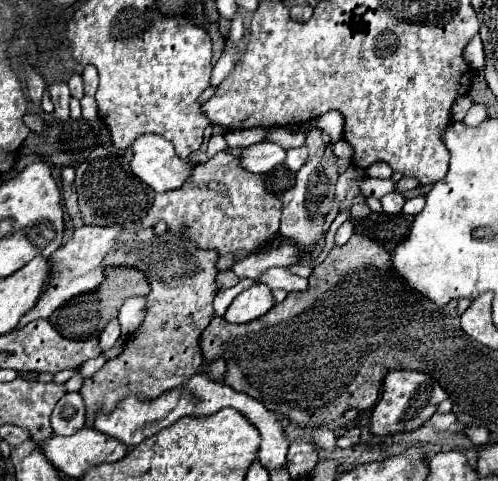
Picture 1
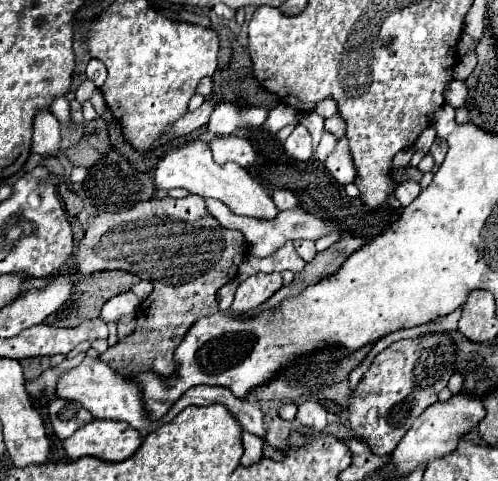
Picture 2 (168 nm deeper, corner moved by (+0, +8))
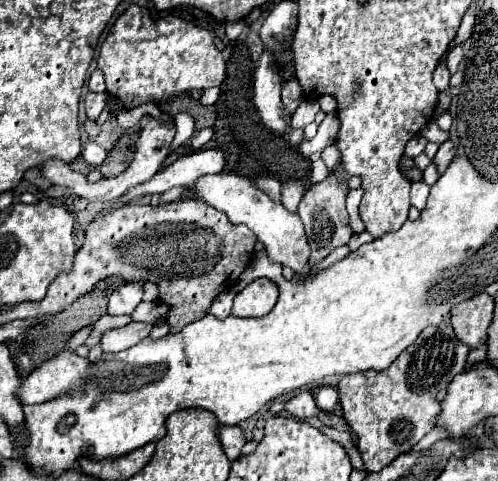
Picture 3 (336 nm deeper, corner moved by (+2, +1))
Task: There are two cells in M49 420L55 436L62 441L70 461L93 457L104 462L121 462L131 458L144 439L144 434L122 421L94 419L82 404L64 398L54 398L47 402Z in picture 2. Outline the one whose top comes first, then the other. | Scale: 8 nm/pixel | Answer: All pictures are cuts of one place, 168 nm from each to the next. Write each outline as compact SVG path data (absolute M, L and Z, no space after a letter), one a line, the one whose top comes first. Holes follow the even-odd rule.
M54 398L47 402L49 410L49 420L55 436L65 441L70 438L75 431L82 428L84 424L94 419L91 412L88 412L82 404L64 398Z
M93 419L62 441L70 461L93 457L104 462L121 462L131 458L144 434L122 421Z

